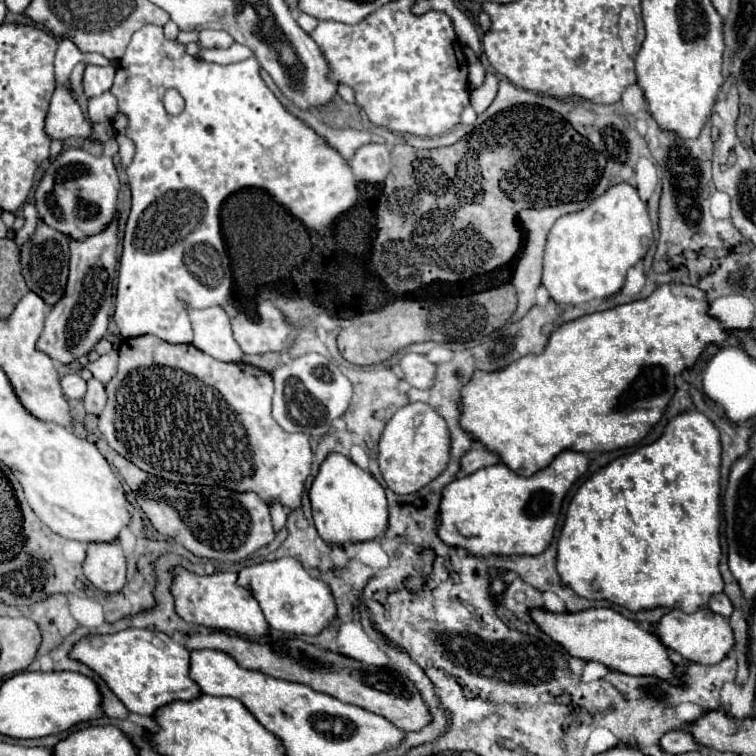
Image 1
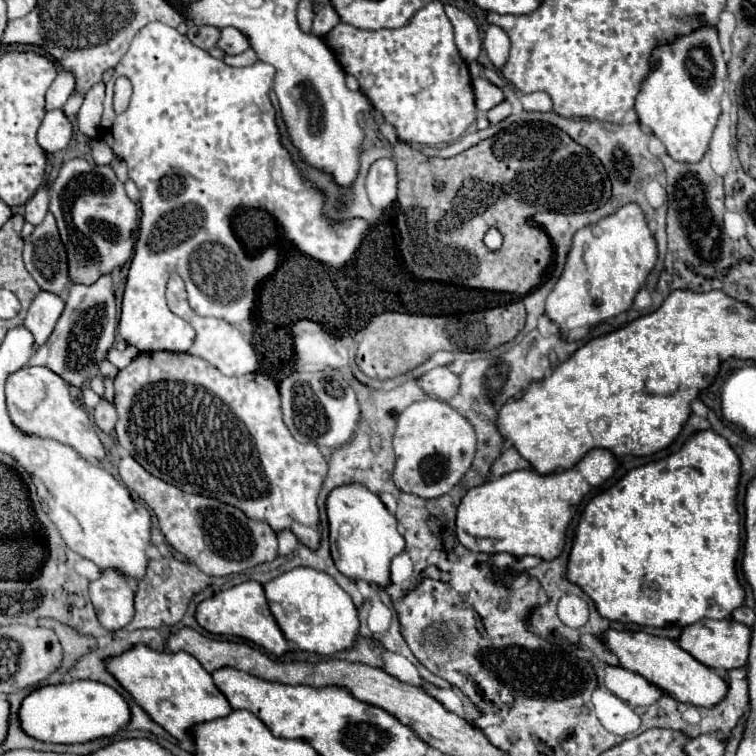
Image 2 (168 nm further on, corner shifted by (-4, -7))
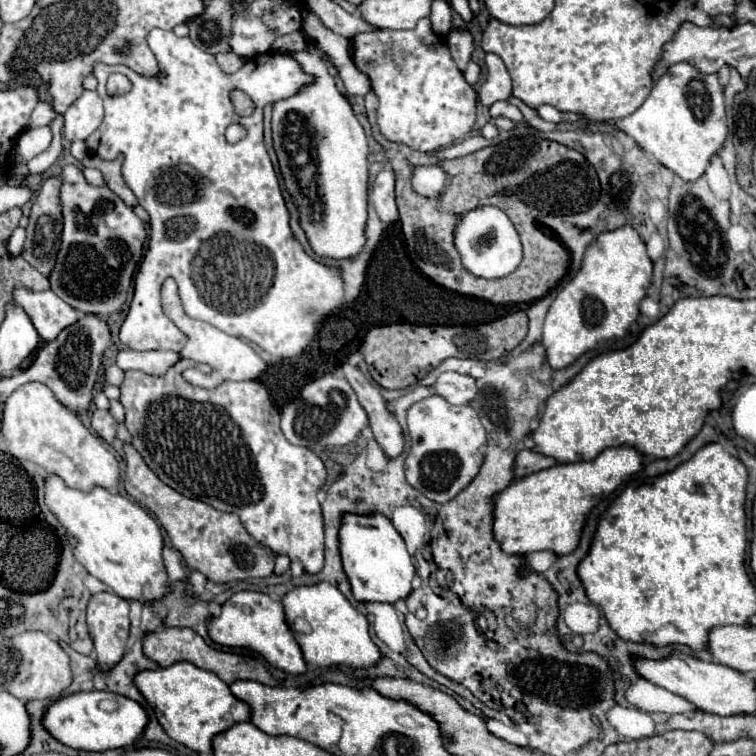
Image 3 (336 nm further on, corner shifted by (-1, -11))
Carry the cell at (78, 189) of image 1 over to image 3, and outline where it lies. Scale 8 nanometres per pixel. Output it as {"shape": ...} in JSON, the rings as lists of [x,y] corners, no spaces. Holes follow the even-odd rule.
{"shape":[[[66,165],[62,181],[64,231],[62,247],[50,273],[50,289],[76,311],[106,319],[112,313],[120,313],[130,295],[148,233],[142,219],[108,187],[88,185],[80,167]]]}

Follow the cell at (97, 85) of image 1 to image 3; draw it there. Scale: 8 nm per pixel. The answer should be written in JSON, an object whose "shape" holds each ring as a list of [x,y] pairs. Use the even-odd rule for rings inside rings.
{"shape":[[[84,91],[64,113],[64,137],[68,141],[84,141],[100,127],[102,117],[102,97],[96,91]]]}

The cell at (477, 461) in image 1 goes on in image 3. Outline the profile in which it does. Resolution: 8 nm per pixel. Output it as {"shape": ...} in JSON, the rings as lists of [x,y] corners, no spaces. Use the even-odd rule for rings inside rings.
{"shape":[[[524,449],[516,457],[516,467],[514,467],[516,469],[516,479],[522,479],[522,477],[532,475],[532,473],[542,471],[542,469],[548,469],[548,467],[552,467],[556,463],[558,461],[554,457],[548,457],[548,455],[542,455],[542,453]]]}

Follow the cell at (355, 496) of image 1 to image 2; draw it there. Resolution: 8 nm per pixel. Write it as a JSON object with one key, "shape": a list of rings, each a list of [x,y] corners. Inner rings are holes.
{"shape":[[[347,483],[329,493],[325,509],[329,519],[331,557],[337,569],[349,579],[363,579],[379,587],[389,585],[389,563],[395,555],[403,553],[405,539],[397,531],[397,519],[387,511],[381,499],[363,483]]]}

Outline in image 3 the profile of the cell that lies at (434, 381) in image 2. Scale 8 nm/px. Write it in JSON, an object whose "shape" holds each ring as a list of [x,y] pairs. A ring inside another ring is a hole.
{"shape":[[[442,373],[436,381],[436,385],[430,387],[432,393],[442,395],[444,399],[448,399],[454,405],[464,405],[464,403],[472,403],[478,395],[478,387],[476,381],[470,375],[462,375],[462,373]]]}

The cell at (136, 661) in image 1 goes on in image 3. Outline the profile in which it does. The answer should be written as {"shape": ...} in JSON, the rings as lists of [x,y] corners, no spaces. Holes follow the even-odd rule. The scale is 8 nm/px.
{"shape":[[[174,663],[166,669],[142,671],[134,679],[140,693],[154,709],[164,731],[178,743],[198,753],[212,753],[212,739],[236,723],[250,721],[248,703],[234,697],[230,687],[212,671],[194,667],[192,663]]]}

